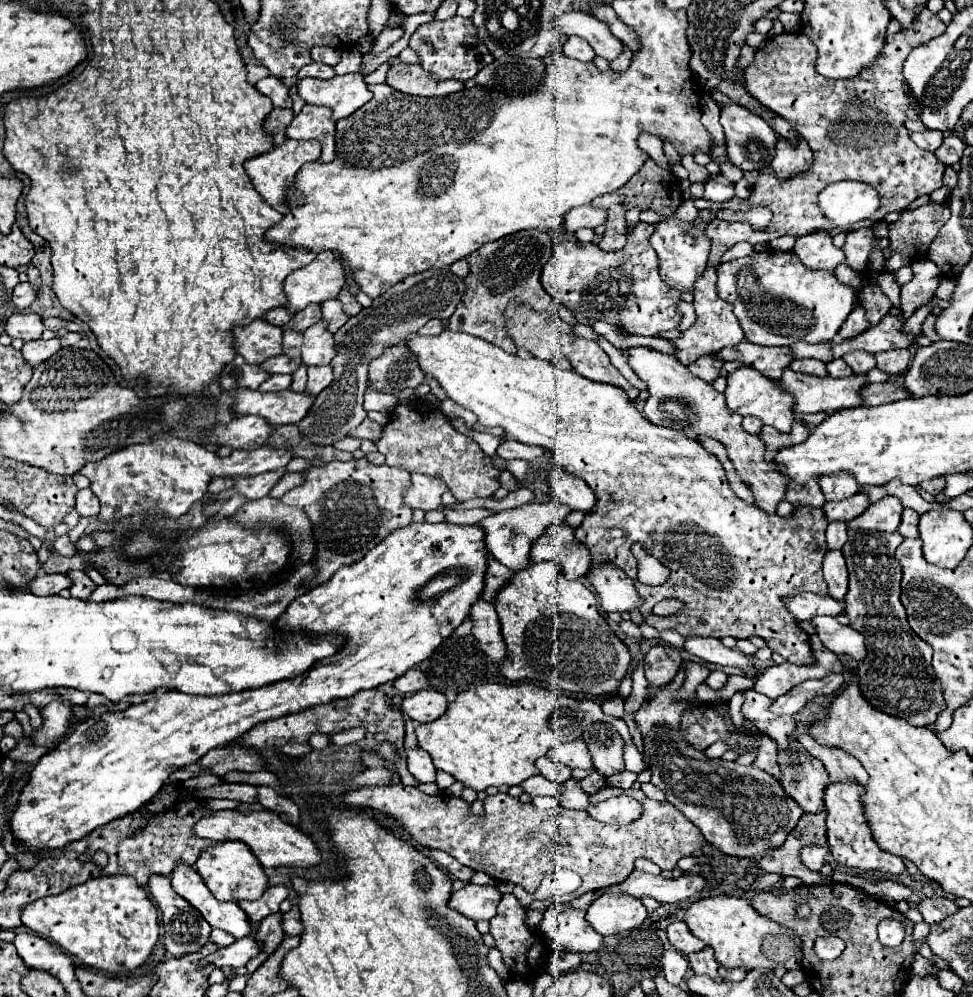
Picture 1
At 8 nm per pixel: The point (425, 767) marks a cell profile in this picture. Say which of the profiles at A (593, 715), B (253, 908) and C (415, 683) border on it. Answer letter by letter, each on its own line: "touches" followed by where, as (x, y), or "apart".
A: touches (424, 749)
B: apart
C: apart

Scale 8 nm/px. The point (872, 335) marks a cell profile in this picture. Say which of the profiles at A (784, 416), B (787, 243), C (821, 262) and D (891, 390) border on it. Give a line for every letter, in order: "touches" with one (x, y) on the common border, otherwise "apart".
A: apart
B: apart
C: apart
D: apart

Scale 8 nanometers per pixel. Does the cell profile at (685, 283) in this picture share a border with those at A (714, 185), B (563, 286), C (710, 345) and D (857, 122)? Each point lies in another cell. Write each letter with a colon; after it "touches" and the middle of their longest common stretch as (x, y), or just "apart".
A: apart
B: touches (658, 263)
C: touches (698, 278)
D: touches (709, 246)

